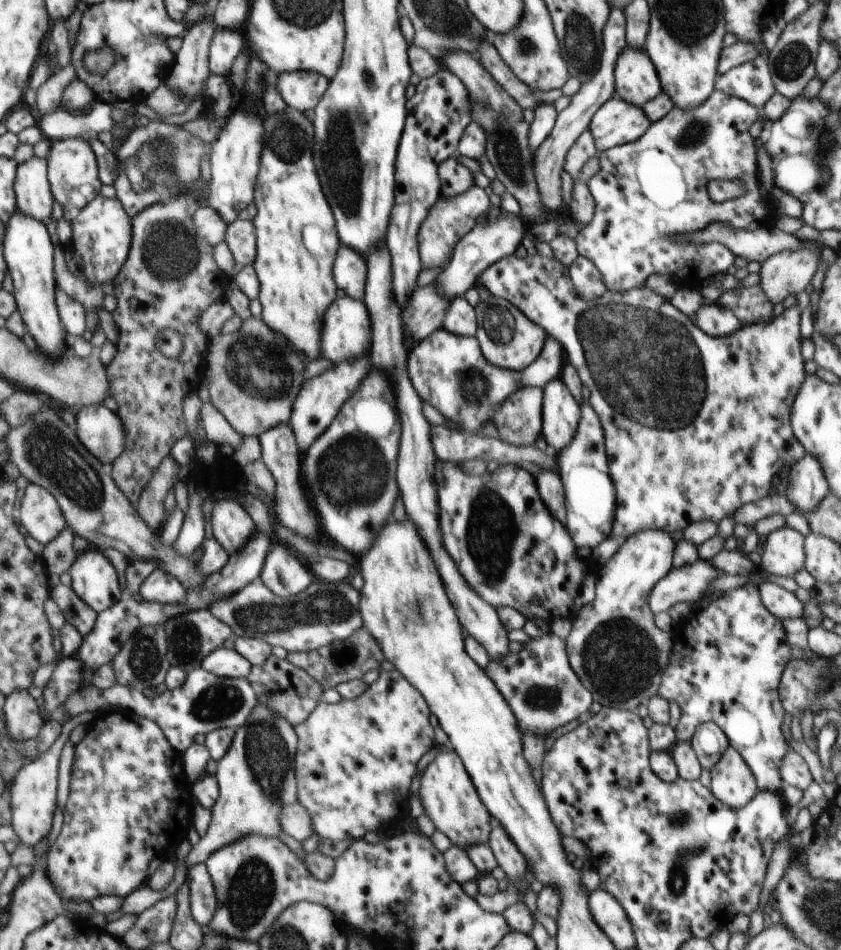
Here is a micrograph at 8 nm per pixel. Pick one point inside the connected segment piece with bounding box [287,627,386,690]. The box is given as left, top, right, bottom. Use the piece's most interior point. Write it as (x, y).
(341, 661)

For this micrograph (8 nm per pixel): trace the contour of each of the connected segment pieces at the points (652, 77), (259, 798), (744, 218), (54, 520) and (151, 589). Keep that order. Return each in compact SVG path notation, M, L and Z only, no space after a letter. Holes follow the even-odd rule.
M626 46L614 66L615 95L638 107L656 98L662 90L656 66L646 50Z
M257 703L249 719L235 729L228 752L218 761L215 777L219 797L212 807L204 838L186 856L187 868L205 863L212 853L250 834L279 839L282 832L278 820L280 810L283 806L298 802L294 770L297 742L295 727L286 718L272 714L272 710L268 710L264 703Z
M715 88L704 104L692 110L674 107L664 118L653 122L638 140L599 154L600 170L587 182L596 212L588 226L580 227L575 240L579 254L600 270L607 290L628 293L632 288L643 288L646 279L652 274L669 274L677 286L699 290L714 274L726 273L736 257L728 250L728 246L720 242L687 244L678 242L674 236L712 226L714 222L728 224L734 230L760 229L760 222L772 209L766 202L768 198L762 195L756 164L757 148L749 132L760 113L752 103ZM714 178L738 178L744 184L746 194L716 203L708 196L707 190L708 182Z
M28 484L18 507L20 524L40 544L50 544L67 526L59 501L43 486Z
M156 569L140 585L140 596L148 602L158 604L184 604L186 590L182 582L170 571Z

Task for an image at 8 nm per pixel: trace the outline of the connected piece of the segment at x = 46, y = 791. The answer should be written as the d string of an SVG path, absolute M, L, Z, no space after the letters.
M94 711L82 712L77 716L71 717L63 726L60 736L56 742L46 750L40 752L34 762L24 765L9 785L7 798L10 800L10 808L12 810L12 828L16 836L26 846L33 847L42 844L44 836L50 832L52 826L52 814L56 810L56 776L58 776L58 758L62 756L63 748L70 739L71 732L78 725L86 725L97 713Z

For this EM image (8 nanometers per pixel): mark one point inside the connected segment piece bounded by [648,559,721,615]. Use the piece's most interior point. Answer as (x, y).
(688, 584)

